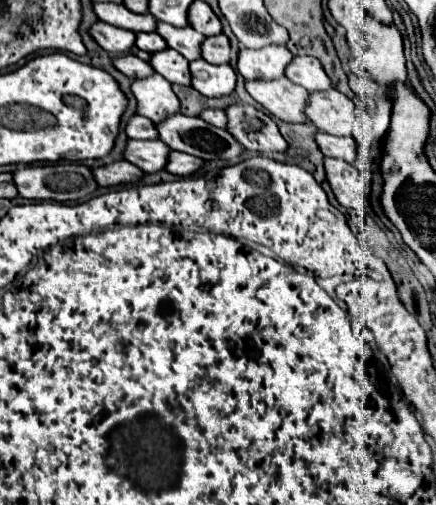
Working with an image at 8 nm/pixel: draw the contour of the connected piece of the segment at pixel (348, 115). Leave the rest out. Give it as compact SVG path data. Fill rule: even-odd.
M337 90L311 92L305 114L321 132L343 136L343 130L349 132L347 126L353 124L353 114L357 114L357 106L349 98L341 98Z

